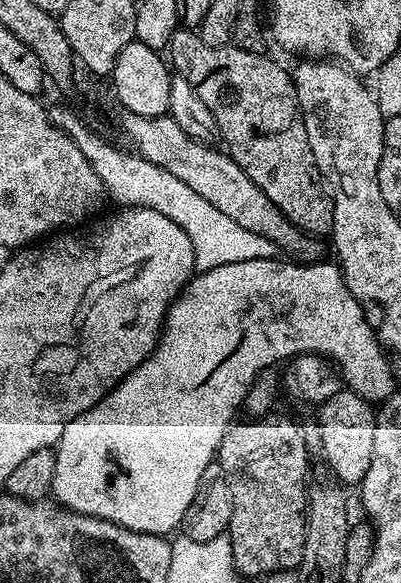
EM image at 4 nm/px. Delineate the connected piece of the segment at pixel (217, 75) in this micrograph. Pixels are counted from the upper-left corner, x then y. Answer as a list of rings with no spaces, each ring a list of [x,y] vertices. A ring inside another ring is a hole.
[[[180,27],[176,29],[173,39],[169,46],[169,65],[178,76],[185,79],[185,83],[189,83],[189,87],[193,87],[193,91],[197,91],[197,95],[201,99],[201,103],[205,103],[205,107],[209,107],[209,111],[213,111],[213,119],[217,119],[217,127],[222,144],[225,146],[225,152],[228,157],[232,157],[237,163],[237,167],[241,167],[241,171],[245,171],[245,175],[249,175],[249,179],[253,179],[253,183],[257,183],[257,187],[261,187],[261,191],[265,191],[265,195],[271,200],[280,211],[288,217],[297,228],[308,235],[320,235],[319,233],[330,234],[334,230],[333,211],[335,210],[334,200],[329,192],[328,186],[325,184],[321,171],[317,167],[317,159],[313,159],[313,151],[309,147],[309,135],[305,131],[305,123],[303,116],[299,110],[299,100],[297,99],[297,91],[295,90],[295,82],[292,74],[287,73],[275,61],[270,61],[270,56],[261,53],[250,53],[244,49],[236,49],[234,44],[230,45],[210,45],[199,38],[198,32],[191,27]]]

